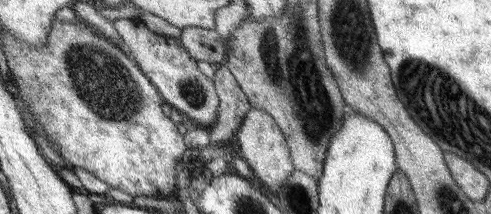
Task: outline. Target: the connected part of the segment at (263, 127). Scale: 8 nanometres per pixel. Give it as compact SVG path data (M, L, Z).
M252 107L246 114L240 130L235 134L240 142L241 157L251 167L254 179L258 179L262 184L264 183L272 193L278 193L279 189L283 187L283 183L289 179L296 169L284 131L278 127L270 114Z

